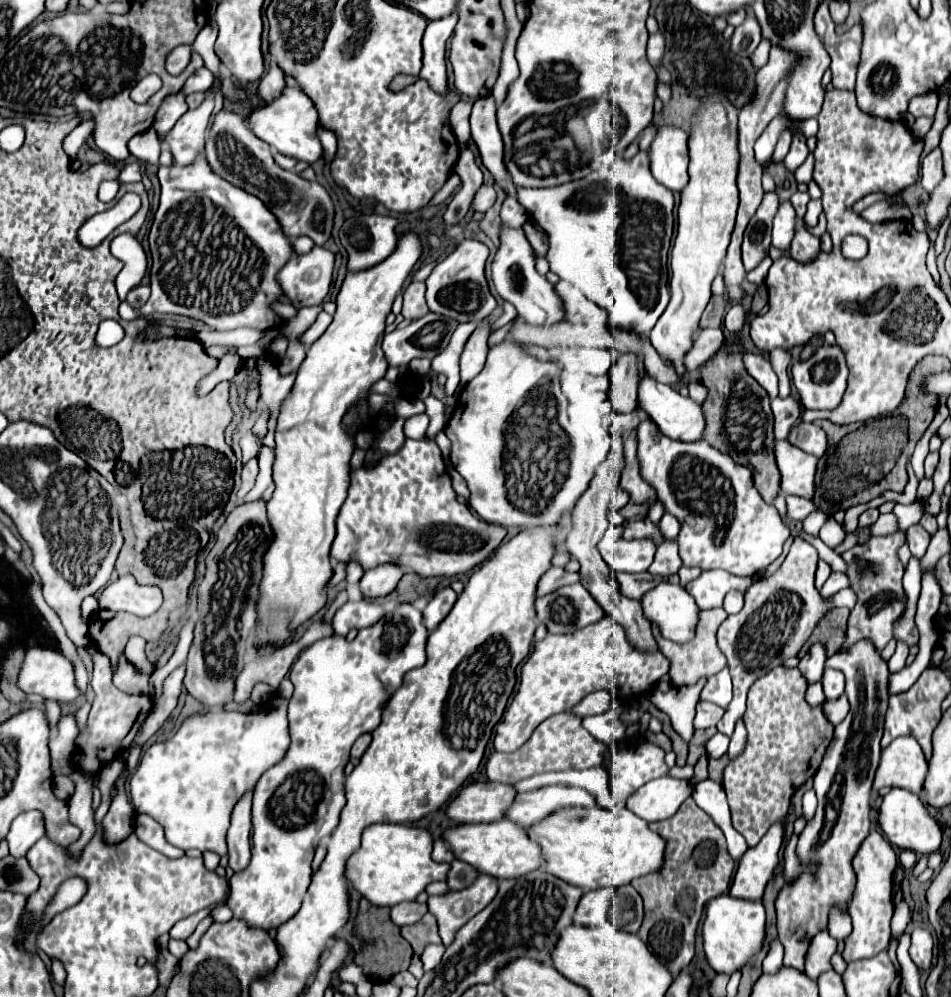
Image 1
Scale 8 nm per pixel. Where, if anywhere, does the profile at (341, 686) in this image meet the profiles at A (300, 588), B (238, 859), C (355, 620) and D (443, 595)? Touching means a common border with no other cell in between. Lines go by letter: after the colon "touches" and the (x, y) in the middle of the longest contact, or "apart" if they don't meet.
A: apart
B: touches (251, 833)
C: touches (375, 623)
D: touches (423, 623)

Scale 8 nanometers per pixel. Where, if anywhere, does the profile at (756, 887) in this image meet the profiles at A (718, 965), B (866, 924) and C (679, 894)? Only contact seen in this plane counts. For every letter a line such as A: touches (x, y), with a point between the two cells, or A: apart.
A: touches (744, 899)
B: apart
C: touches (731, 879)

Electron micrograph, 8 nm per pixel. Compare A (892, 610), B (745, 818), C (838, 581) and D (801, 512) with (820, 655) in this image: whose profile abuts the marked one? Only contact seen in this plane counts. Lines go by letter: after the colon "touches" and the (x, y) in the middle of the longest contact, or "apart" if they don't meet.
A: apart
B: touches (803, 674)
C: apart
D: apart

